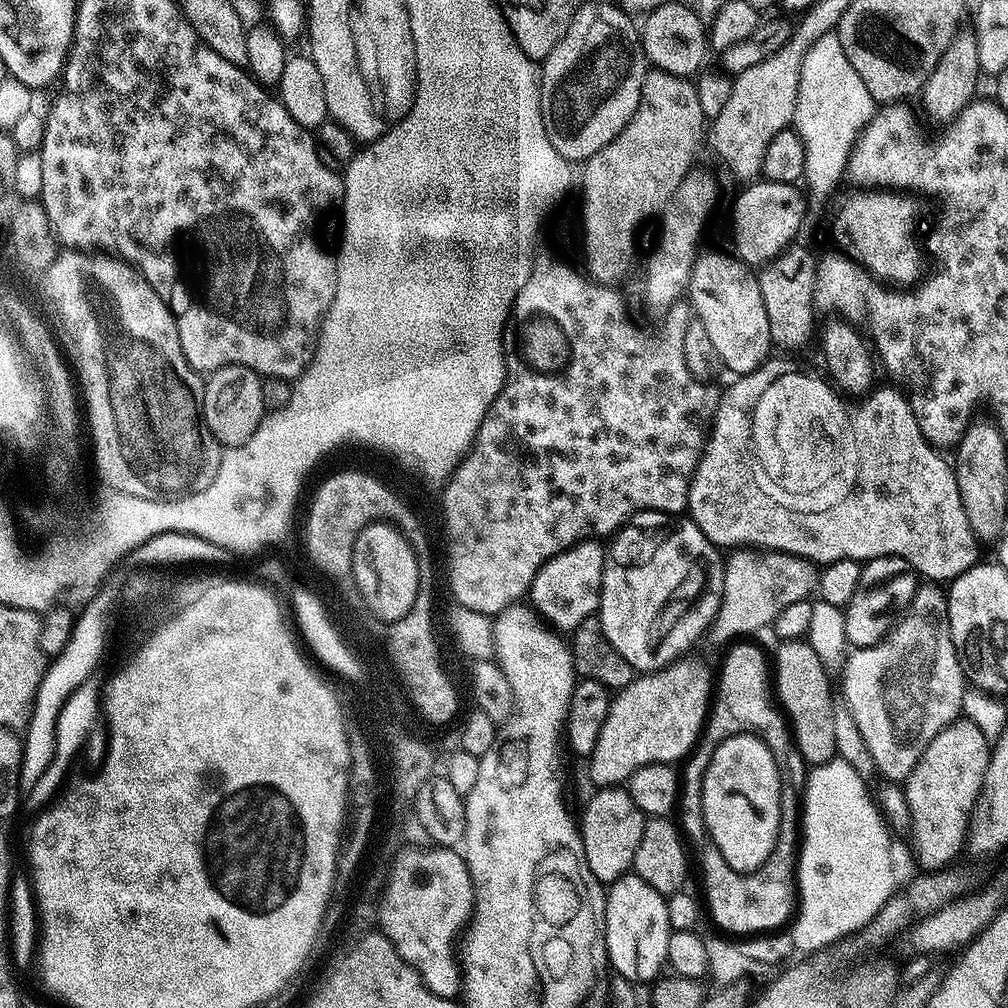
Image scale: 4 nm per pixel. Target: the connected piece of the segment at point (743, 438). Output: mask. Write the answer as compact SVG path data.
M784 372L773 384L768 384L760 392L756 405L752 408L752 432L748 429L748 408L744 405L744 383L740 378L733 379L733 384L726 387L720 393L720 405L716 408L716 416L712 419L712 426L708 434L708 443L704 446L704 455L700 458L700 465L692 476L692 484L688 487L687 511L690 518L706 534L706 538L717 546L751 546L759 549L767 549L774 552L788 553L794 556L804 557L805 560L815 562L823 566L835 560L858 560L867 562L874 557L898 556L902 557L907 564L923 579L930 582L945 583L955 580L966 570L977 563L978 542L970 530L969 520L966 518L965 508L961 502L961 492L958 490L956 471L953 465L941 457L937 449L929 443L918 426L910 410L907 395L897 387L888 386L888 400L896 404L896 424L888 428L888 456L880 460L884 464L884 472L880 468L868 468L872 472L872 480L876 484L860 484L860 460L856 460L856 448L852 448L852 421L850 412L844 409L841 393L823 375L807 376L804 372Z

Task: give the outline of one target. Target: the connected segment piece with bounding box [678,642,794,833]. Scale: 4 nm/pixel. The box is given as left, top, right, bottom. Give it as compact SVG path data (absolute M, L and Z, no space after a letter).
M746 642L733 643L727 649L729 652L724 656L724 665L721 666L720 672L718 668L718 679L714 684L714 699L711 701L702 735L683 765L684 772L682 768L682 791L678 797L678 813L680 812L681 818L684 819L682 828L685 833L705 831L704 813L700 811L700 791L704 785L704 775L710 766L710 758L716 747L726 738L762 734L764 745L777 758L783 758L794 748L785 713L778 707L770 689L769 661L768 664L764 661L762 649L755 648L752 644L742 643Z

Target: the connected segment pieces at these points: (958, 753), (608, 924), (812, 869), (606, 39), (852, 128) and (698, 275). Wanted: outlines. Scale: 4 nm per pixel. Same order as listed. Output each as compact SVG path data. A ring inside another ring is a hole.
M957 718L943 728L934 742L928 744L928 749L918 758L914 770L902 787L906 794L906 802L909 804L911 822L910 837L912 836L912 852L916 860L924 870L943 870L953 863L952 860L959 854L960 848L965 847L968 839L968 823L972 817L972 811L976 800L980 797L984 775L988 769L988 757L990 755L989 737L974 726L974 722L967 718Z
M625 874L617 878L614 883L607 885L604 896L604 911L602 913L604 926L604 948L608 960L612 963L612 972L617 976L626 978L633 982L648 980L652 982L661 975L660 967L663 969L668 962L668 943L670 934L673 932L668 917L668 902L654 886L650 886L635 874Z
M844 760L817 764L808 776L808 789L802 792L802 843L798 848L798 911L790 928L796 952L819 952L867 926L897 887L892 873L890 829L876 806L869 785Z
M581 3L580 8L574 14L574 18L566 30L566 34L562 34L558 46L554 46L554 50L550 50L550 54L542 62L542 67L538 72L540 78L542 122L546 126L546 134L554 146L554 150L558 150L558 154L562 154L569 162L583 162L591 158L594 154L598 154L598 150L602 150L602 146L609 144L627 126L630 118L634 114L634 110L638 110L638 102L642 94L642 82L646 78L646 74L650 71L650 65L648 57L644 55L644 44L640 41L637 25L632 25L632 20L633 17L625 12L623 7L616 5L615 8L612 4Z
M835 31L827 32L806 50L800 66L794 130L800 135L804 147L803 183L808 184L806 196L813 205L826 203L835 194L840 180L842 184L852 147L856 145L856 139L860 137L860 132L868 125L872 113L877 111L877 108L876 101L870 98L870 90L866 90L862 78L858 78L858 70L850 66L850 58L846 58L842 50L842 42L837 38Z
M704 252L697 255L692 263L692 277L686 289L687 299L690 301L691 311L695 319L706 326L714 346L718 349L721 365L728 368L737 377L747 377L747 372L752 372L768 356L768 351L773 351L774 345L770 338L770 322L766 319L766 306L762 306L762 290L757 273L745 264L739 256L724 252Z

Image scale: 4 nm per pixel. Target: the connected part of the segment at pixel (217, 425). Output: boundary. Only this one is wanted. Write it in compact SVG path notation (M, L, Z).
M227 364L207 377L204 386L204 424L224 448L237 448L258 430L266 415L262 402L261 377L241 364Z

